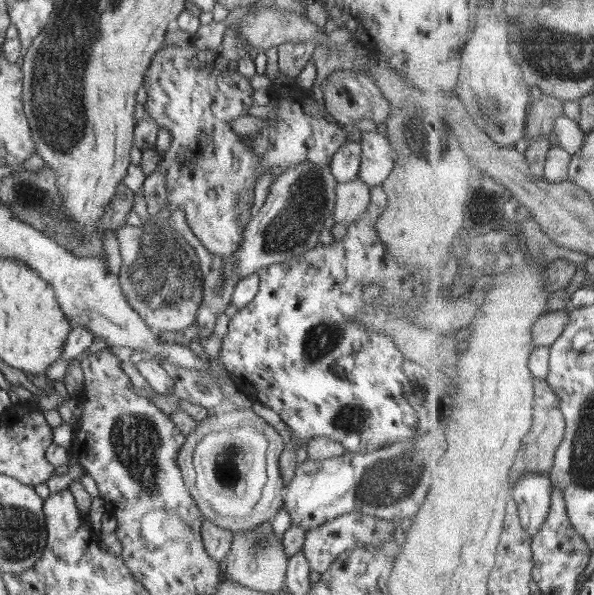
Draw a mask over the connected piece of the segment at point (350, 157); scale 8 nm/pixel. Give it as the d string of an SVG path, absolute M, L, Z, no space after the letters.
M352 140L343 143L337 149L329 167L338 182L349 182L358 178L361 155L361 143Z

